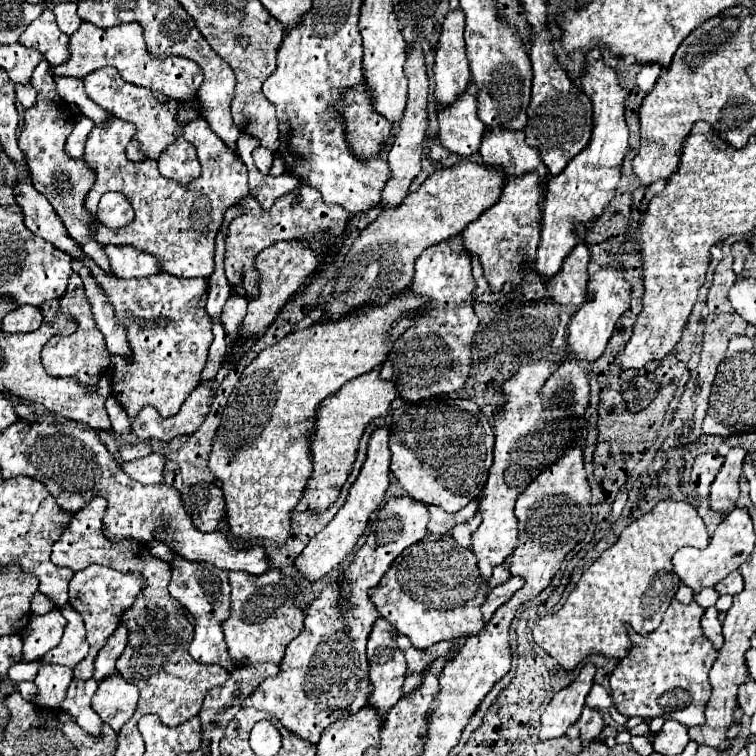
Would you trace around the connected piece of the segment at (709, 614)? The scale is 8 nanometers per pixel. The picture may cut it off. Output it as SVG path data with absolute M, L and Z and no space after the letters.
M708 607L704 611L704 617L702 617L702 631L704 635L714 643L716 649L722 647L724 643L724 637L722 637L722 623L718 621L718 611L716 607Z

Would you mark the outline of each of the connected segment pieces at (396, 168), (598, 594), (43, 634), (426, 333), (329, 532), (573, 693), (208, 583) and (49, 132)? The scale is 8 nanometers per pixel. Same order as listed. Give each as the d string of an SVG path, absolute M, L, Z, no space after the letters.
M414 43L408 49L408 59L404 63L404 73L408 77L408 101L406 101L406 109L400 121L400 127L392 139L390 151L388 151L388 163L392 169L392 177L388 179L384 191L382 191L382 207L390 209L396 207L410 189L410 183L414 181L414 177L420 173L422 169L422 149L424 149L424 139L426 139L426 129L428 129L428 75L426 75L426 61L424 61L424 51L420 47L420 43Z
M660 501L642 519L630 523L618 541L596 559L556 615L536 623L534 641L566 671L588 655L624 659L632 649L626 623L640 635L652 633L680 587L680 577L670 563L672 555L686 545L706 547L708 541L706 525L690 503Z
M58 609L46 615L30 615L28 635L24 637L24 659L36 661L42 655L46 655L50 649L54 649L62 639L66 623L68 621Z
M462 235L428 247L416 259L412 291L430 297L432 305L428 305L424 313L416 317L414 327L392 343L392 351L380 369L382 379L396 383L400 397L420 401L462 389L470 373L472 339L478 329L478 317L472 309L474 289L476 283L472 279L470 257L462 243Z
M376 429L370 437L370 445L368 445L368 459L356 479L356 483L352 485L346 503L342 505L342 509L336 513L336 517L306 545L306 549L298 555L296 559L296 567L298 571L310 581L318 581L324 575L328 575L340 561L346 559L346 555L352 551L352 547L356 545L356 541L360 539L360 535L366 529L366 523L370 519L370 515L384 503L384 493L388 489L388 475L390 475L390 449L388 449L388 429Z
M586 663L580 669L578 679L552 697L550 705L544 709L544 713L540 717L540 721L542 721L540 739L542 741L562 737L566 733L566 729L578 721L578 717L584 709L584 699L590 691L592 683L594 683L594 665Z
M174 553L172 565L172 581L168 591L174 599L180 601L182 607L194 617L194 639L190 643L190 655L204 665L222 665L226 671L234 671L238 665L228 655L228 645L224 641L222 623L230 617L230 585L224 569L216 569L208 563L192 563Z
M42 59L36 65L36 71L32 73L30 85L36 89L38 97L36 97L36 103L30 109L26 109L26 113L24 113L24 125L22 125L22 131L18 137L18 145L28 159L30 177L32 177L36 191L42 193L50 201L50 205L62 219L68 235L74 237L74 241L84 241L86 255L97 262L106 273L112 275L107 255L104 253L104 245L98 243L92 235L94 231L92 231L90 223L94 223L94 219L84 209L84 199L96 181L96 173L84 159L72 159L64 151L64 143L74 129L76 117L72 115L70 103L66 103L58 95L58 91L54 87L54 79L48 75L48 69L50 69L50 63L46 59Z

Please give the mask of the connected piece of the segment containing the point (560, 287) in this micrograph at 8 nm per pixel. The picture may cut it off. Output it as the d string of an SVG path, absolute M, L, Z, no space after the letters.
M580 241L564 261L560 275L556 275L556 279L550 279L546 283L548 295L560 305L572 305L572 307L584 305L590 299L588 263L590 263L590 251L584 245L584 241Z

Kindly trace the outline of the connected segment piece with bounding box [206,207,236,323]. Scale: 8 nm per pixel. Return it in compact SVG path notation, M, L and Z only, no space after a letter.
M230 207L224 215L224 225L216 237L218 245L216 245L216 271L214 275L208 279L210 287L208 287L208 303L206 303L206 311L210 315L210 319L214 323L220 323L220 313L222 307L228 299L228 281L224 279L224 267L222 267L222 257L224 257L224 247L226 247L226 227L228 223L236 217L236 207Z

